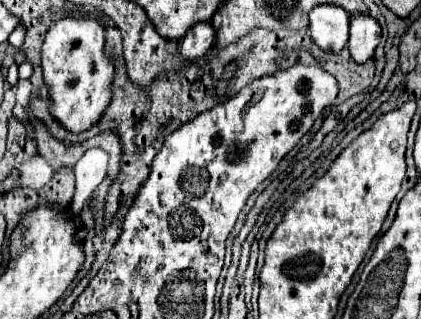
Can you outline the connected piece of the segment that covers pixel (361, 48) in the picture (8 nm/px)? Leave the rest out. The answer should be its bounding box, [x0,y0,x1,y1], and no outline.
[348,16,380,64]

